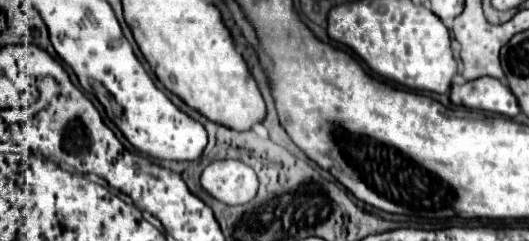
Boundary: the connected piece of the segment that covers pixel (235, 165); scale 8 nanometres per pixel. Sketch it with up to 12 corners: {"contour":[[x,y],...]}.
{"contour":[[214,160],[202,172],[208,194],[228,206],[258,192],[256,172],[240,160]]}

